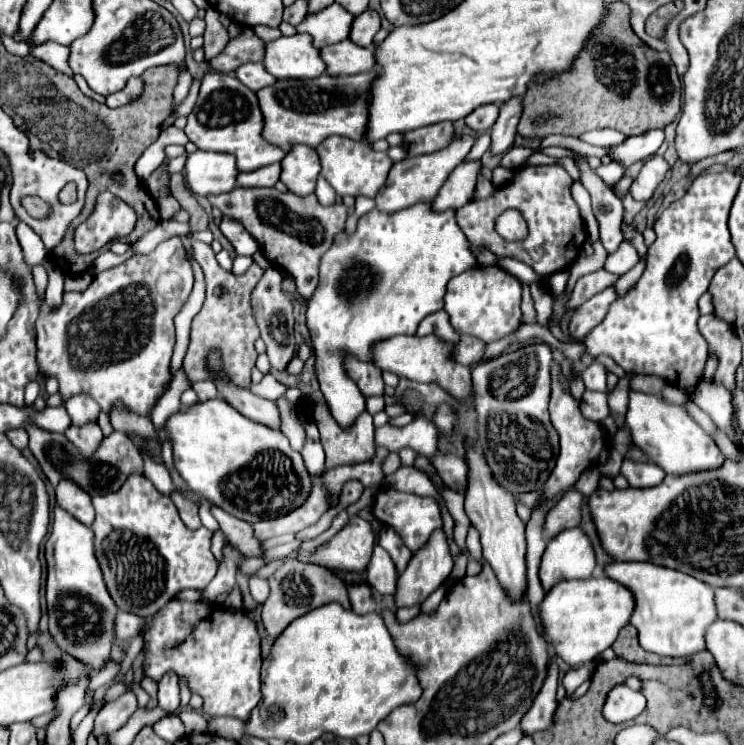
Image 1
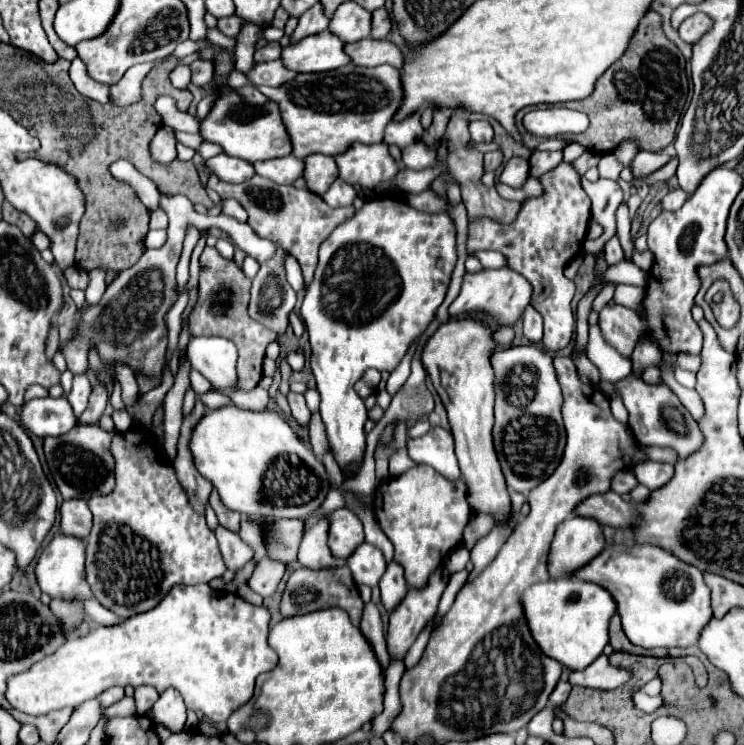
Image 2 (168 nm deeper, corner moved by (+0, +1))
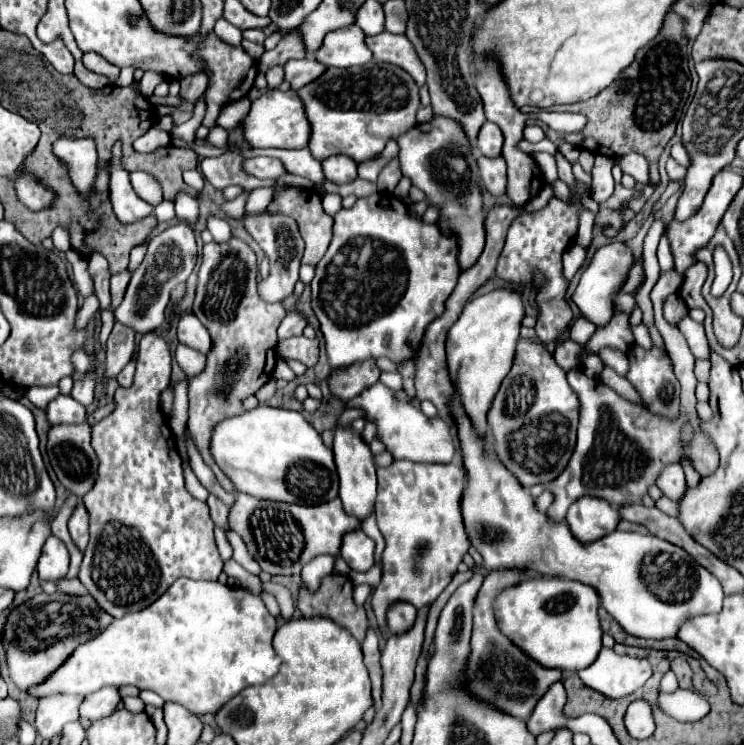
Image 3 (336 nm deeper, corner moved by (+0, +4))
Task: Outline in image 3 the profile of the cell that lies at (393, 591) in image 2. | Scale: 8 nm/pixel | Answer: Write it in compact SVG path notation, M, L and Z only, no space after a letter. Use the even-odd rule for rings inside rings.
M398 603L388 609L388 629L392 635L404 635L414 625L418 609L410 603Z

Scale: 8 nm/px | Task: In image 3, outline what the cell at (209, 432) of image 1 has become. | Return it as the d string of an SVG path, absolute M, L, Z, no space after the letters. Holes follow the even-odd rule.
M260 405L238 417L224 419L212 433L212 455L220 469L234 481L236 491L256 495L258 499L286 501L298 505L320 505L338 497L338 473L334 465L334 453L328 449L320 433L298 411L276 409Z

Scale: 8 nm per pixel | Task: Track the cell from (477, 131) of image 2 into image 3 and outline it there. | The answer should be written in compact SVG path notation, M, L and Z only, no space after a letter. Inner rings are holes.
M484 123L478 133L478 149L484 157L498 157L502 153L502 131L496 123Z

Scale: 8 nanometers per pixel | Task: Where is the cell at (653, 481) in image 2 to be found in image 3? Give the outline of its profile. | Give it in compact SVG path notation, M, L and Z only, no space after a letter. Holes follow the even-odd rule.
M674 465L674 467L666 467L664 469L664 475L660 475L660 481L656 483L662 493L672 499L672 501L680 501L686 493L686 479L684 479L684 471L680 465Z

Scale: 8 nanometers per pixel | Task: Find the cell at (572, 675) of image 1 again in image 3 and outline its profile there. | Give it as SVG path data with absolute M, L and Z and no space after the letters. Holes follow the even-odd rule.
M602 647L596 661L578 671L578 675L594 691L612 699L620 699L644 687L652 675L652 667L648 659L616 655L612 649Z

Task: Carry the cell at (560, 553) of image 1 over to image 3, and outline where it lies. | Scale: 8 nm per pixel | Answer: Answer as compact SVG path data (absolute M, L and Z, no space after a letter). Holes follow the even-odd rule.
M584 495L572 503L566 521L576 539L590 543L612 533L620 521L620 513L606 499Z

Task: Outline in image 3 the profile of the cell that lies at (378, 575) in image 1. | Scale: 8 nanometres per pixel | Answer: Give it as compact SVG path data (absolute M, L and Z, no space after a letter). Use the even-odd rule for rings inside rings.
M362 529L348 531L342 537L340 557L344 557L354 571L368 571L374 565L374 541Z

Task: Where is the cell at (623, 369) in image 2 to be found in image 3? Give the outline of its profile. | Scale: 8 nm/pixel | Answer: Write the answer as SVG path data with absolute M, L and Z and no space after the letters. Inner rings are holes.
M608 243L604 247L600 247L590 265L586 267L586 271L582 273L582 279L572 295L572 301L578 305L578 309L582 311L584 317L588 317L596 327L602 327L606 325L610 319L612 319L612 303L614 303L614 295L620 293L622 285L626 283L628 279L628 271L632 269L632 265L636 263L634 255L632 255L632 249L626 247L624 243Z

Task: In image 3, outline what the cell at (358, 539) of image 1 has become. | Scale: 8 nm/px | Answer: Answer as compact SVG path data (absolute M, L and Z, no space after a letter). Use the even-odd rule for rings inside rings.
M236 493L236 501L228 515L228 527L244 539L250 555L256 559L262 571L270 575L298 575L316 555L336 555L340 551L342 535L360 527L360 521L344 513L338 497L322 505L306 507Z

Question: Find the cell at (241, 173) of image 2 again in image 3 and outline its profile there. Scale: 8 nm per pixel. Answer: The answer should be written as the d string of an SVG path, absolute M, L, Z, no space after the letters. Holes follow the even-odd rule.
M254 157L244 161L244 171L258 177L258 179L278 179L286 173L280 159L272 157Z

